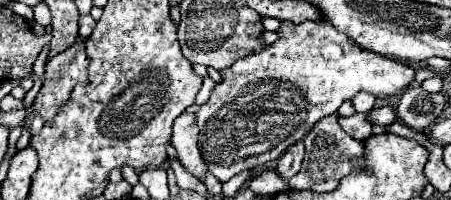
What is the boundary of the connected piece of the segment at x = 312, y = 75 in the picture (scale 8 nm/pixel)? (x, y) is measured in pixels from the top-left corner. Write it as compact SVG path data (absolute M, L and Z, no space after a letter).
M286 21L278 29L278 41L260 49L260 53L242 57L232 67L222 69L220 75L222 81L214 85L210 99L200 105L196 119L200 127L198 145L202 159L208 163L208 171L224 183L246 169L256 169L278 159L290 145L302 141L318 119L336 113L344 101L354 99L360 91L376 97L392 97L402 93L414 81L416 69L358 47L348 35L328 25L328 21L304 21L300 25Z

